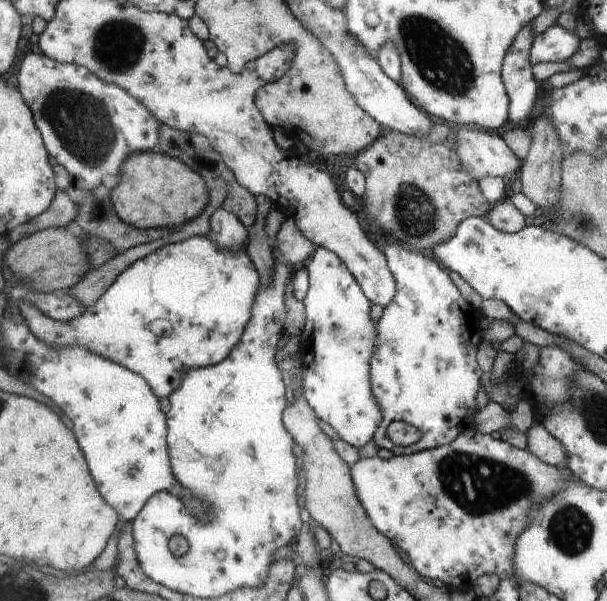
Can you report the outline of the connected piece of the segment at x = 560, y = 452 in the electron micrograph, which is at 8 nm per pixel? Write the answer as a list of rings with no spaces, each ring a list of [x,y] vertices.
[[[539,420],[534,421],[526,436],[526,449],[529,450],[529,453],[534,454],[549,465],[564,467],[567,464],[569,456],[563,444],[554,438]]]

